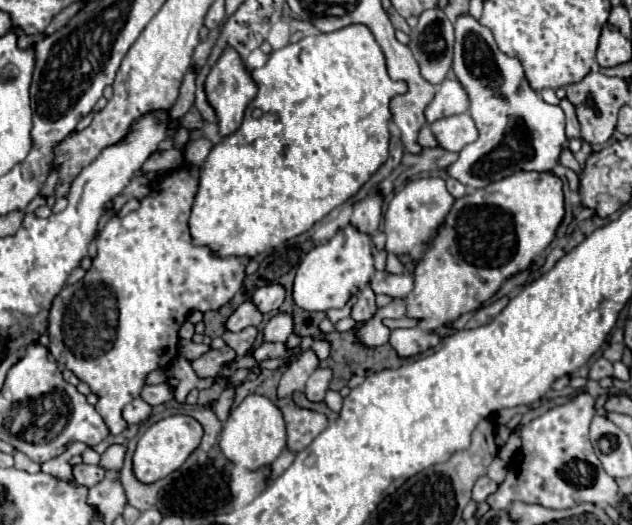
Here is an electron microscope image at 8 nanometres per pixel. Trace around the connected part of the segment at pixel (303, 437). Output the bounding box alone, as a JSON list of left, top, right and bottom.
[282,406,330,452]

